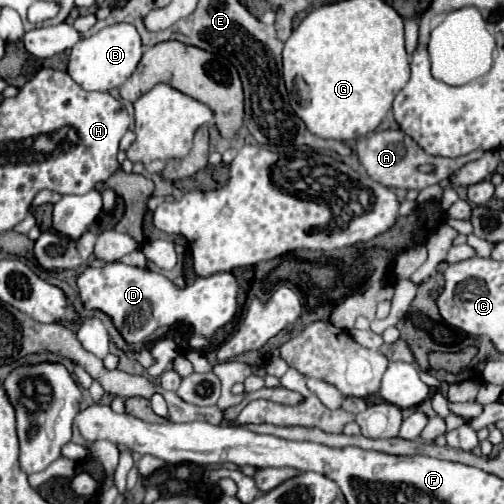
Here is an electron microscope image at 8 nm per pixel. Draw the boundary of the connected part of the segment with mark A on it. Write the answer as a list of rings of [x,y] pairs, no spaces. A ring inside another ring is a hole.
[[[400,128],[374,132],[374,134],[366,136],[366,138],[360,138],[358,146],[356,146],[356,156],[358,156],[360,164],[364,166],[366,174],[372,180],[376,180],[376,182],[380,182],[382,186],[388,186],[388,188],[404,188],[404,190],[412,190],[412,188],[422,190],[422,188],[428,188],[432,184],[440,184],[442,180],[448,180],[466,162],[478,160],[482,154],[484,154],[482,150],[476,150],[476,152],[470,152],[470,154],[460,156],[456,160],[442,158],[442,156],[430,156],[408,134],[404,134]],[[422,164],[434,164],[436,172],[434,174],[420,172],[418,166],[422,166]]]

